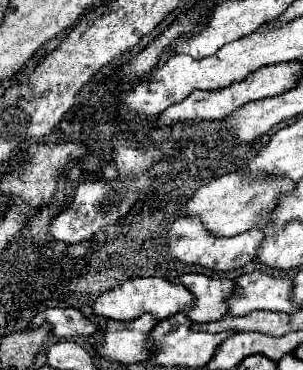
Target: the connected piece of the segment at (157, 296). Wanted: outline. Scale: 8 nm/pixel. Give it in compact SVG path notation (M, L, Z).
M133 277L133 279L127 279L123 285L111 289L111 291L105 291L93 303L93 313L103 315L113 321L133 321L133 319L149 313L149 315L153 315L153 319L161 321L161 319L167 319L169 315L175 315L175 313L187 309L191 303L193 303L193 297L183 285L173 285L173 283L169 283L165 279L157 279L157 277L149 277L149 279Z

